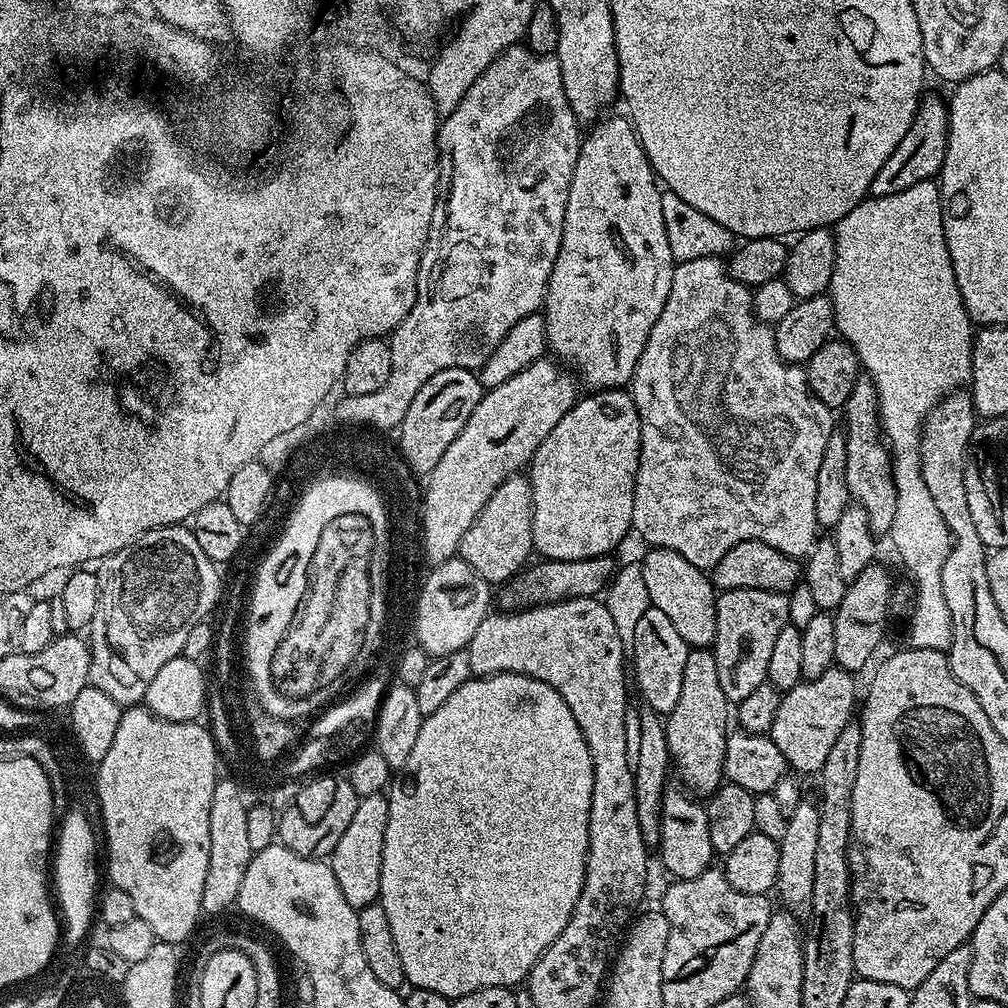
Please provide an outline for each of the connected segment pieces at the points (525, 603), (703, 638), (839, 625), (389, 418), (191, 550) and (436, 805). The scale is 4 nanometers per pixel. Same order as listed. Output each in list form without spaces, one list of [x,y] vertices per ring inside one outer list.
[[[607,555],[592,559],[538,560],[536,564],[534,562],[527,565],[497,591],[497,605],[504,610],[517,611],[574,597],[599,595],[613,579],[614,562],[612,559],[614,558],[611,555]]]
[[[666,548],[647,549],[644,561],[640,564],[639,583],[646,586],[650,593],[652,607],[662,610],[670,622],[674,622],[674,630],[687,642],[689,649],[711,648],[716,642],[716,598],[717,589],[713,588],[709,573],[705,569],[694,566]]]
[[[873,562],[858,574],[856,580],[851,581],[846,590],[846,598],[834,610],[834,658],[836,664],[845,672],[859,673],[859,668],[868,664],[868,659],[880,648],[884,640],[884,631],[888,628],[888,607],[892,604],[892,576],[880,565],[880,562]]]
[[[527,46],[505,48],[495,60],[488,63],[488,68],[473,82],[462,102],[454,106],[454,114],[443,117],[439,121],[436,133],[436,147],[440,150],[440,184],[442,195],[437,199],[432,225],[426,238],[426,246],[420,255],[418,266],[418,282],[416,283],[416,301],[410,306],[410,314],[402,318],[402,322],[390,333],[390,378],[382,390],[367,392],[361,396],[345,395],[345,400],[336,404],[336,416],[344,424],[369,424],[380,432],[399,429],[402,418],[406,418],[406,410],[410,410],[410,402],[414,402],[414,394],[447,368],[471,368],[478,370],[494,354],[494,350],[510,334],[510,330],[522,318],[540,312],[544,306],[544,295],[550,282],[550,274],[554,270],[554,262],[558,258],[558,250],[562,246],[562,230],[566,218],[566,198],[572,181],[572,168],[578,162],[582,128],[576,115],[570,110],[570,102],[566,102],[566,90],[562,90],[562,70],[558,66],[555,55],[539,56]]]
[[[171,524],[143,532],[134,543],[104,557],[95,574],[98,578],[98,606],[86,632],[92,649],[88,682],[91,687],[102,690],[102,694],[110,694],[110,698],[122,706],[136,706],[143,701],[150,682],[154,682],[154,674],[158,674],[170,658],[183,653],[190,630],[198,626],[198,622],[208,620],[208,611],[217,607],[222,572],[198,546],[191,527]]]
[[[503,672],[497,676],[469,678],[462,686],[458,686],[458,690],[454,690],[454,694],[450,694],[450,698],[446,698],[446,702],[442,702],[442,706],[438,706],[438,710],[434,710],[434,714],[423,717],[421,730],[411,749],[410,756],[406,759],[404,768],[401,768],[395,779],[391,781],[386,792],[390,806],[390,818],[386,822],[386,842],[382,846],[382,878],[380,879],[378,901],[382,910],[386,910],[386,919],[390,922],[390,934],[394,934],[394,946],[398,946],[398,958],[402,958],[404,979],[412,988],[434,990],[434,994],[442,994],[454,1001],[459,996],[465,996],[474,990],[512,988],[523,985],[527,981],[530,970],[538,962],[538,958],[552,945],[554,938],[558,938],[558,934],[562,934],[562,930],[566,930],[566,922],[570,922],[570,914],[574,914],[574,906],[578,906],[578,898],[582,894],[582,886],[586,878],[588,835],[590,834],[590,800],[593,794],[594,762],[590,758],[590,746],[586,746],[586,738],[582,734],[582,730],[578,730],[578,722],[574,722],[574,714],[570,712],[570,706],[566,706],[562,694],[558,694],[558,690],[554,690],[554,686],[550,686],[538,678],[530,678],[513,672]]]

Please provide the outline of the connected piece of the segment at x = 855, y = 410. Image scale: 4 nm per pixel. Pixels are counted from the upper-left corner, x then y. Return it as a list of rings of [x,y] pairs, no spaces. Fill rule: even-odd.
[[[861,378],[856,381],[854,390],[843,406],[842,415],[844,415],[845,422],[848,423],[844,441],[846,442],[846,486],[848,487],[849,497],[864,511],[864,517],[868,519],[868,525],[873,534],[880,538],[887,537],[892,531],[894,510],[898,506],[898,494],[896,493],[894,474],[892,473],[892,454],[889,452],[887,443],[880,431],[878,394],[871,380]]]

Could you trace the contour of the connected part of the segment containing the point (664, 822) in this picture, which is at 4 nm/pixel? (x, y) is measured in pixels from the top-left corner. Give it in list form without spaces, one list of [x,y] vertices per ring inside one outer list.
[[[680,786],[669,787],[664,793],[658,851],[660,851],[660,860],[664,863],[665,870],[670,874],[669,877],[677,880],[698,878],[698,874],[702,874],[714,864],[708,810],[701,801],[699,804],[695,799],[699,800]]]

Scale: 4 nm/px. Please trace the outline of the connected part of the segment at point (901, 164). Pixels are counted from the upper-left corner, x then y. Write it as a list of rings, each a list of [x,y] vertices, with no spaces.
[[[925,95],[921,99],[914,122],[910,122],[910,130],[906,130],[906,138],[898,142],[894,154],[874,174],[870,192],[874,196],[886,194],[898,194],[910,186],[914,186],[923,180],[933,179],[939,173],[946,158],[946,146],[948,145],[948,106],[942,99],[936,96]]]

